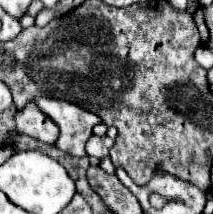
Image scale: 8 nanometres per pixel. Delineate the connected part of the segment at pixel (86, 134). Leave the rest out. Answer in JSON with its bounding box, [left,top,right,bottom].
[32,96,102,156]

